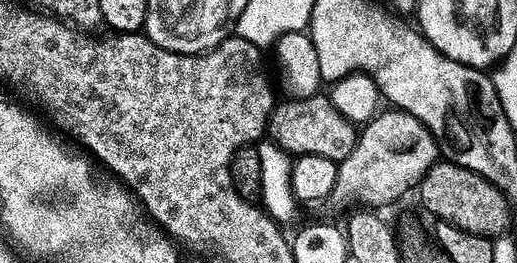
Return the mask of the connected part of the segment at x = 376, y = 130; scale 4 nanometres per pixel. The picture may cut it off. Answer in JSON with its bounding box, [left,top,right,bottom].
[321,108,441,215]

